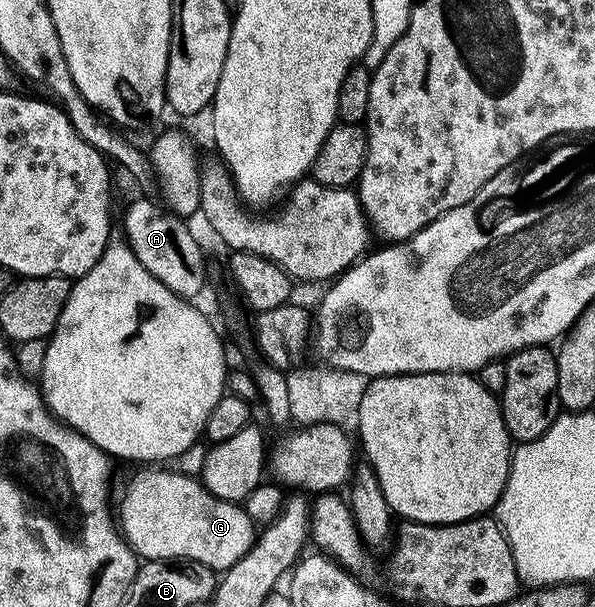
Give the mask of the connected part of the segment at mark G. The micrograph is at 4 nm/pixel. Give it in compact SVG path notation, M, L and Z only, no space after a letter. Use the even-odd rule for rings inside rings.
M152 465L140 469L128 483L124 491L124 500L120 503L118 527L127 544L144 561L187 561L201 563L213 572L223 573L248 552L248 512L238 503L228 503L225 499L215 499L199 482L188 475L179 475L176 471L159 471L159 466Z

